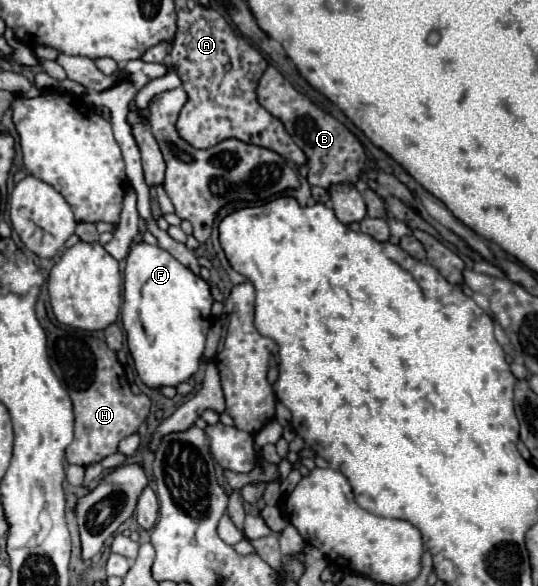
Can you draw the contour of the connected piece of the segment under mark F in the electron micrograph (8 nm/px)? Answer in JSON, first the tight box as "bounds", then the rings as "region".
{"bounds":[121,242,213,390],"region":[[[139,242],[131,248],[127,256],[123,286],[125,290],[123,290],[121,320],[127,334],[127,346],[141,382],[157,390],[163,386],[177,386],[181,382],[187,382],[199,370],[205,348],[205,336],[211,326],[213,296],[209,292],[207,282],[195,276],[189,268],[185,268],[181,262],[177,262],[169,252],[161,250],[159,246]]]}

